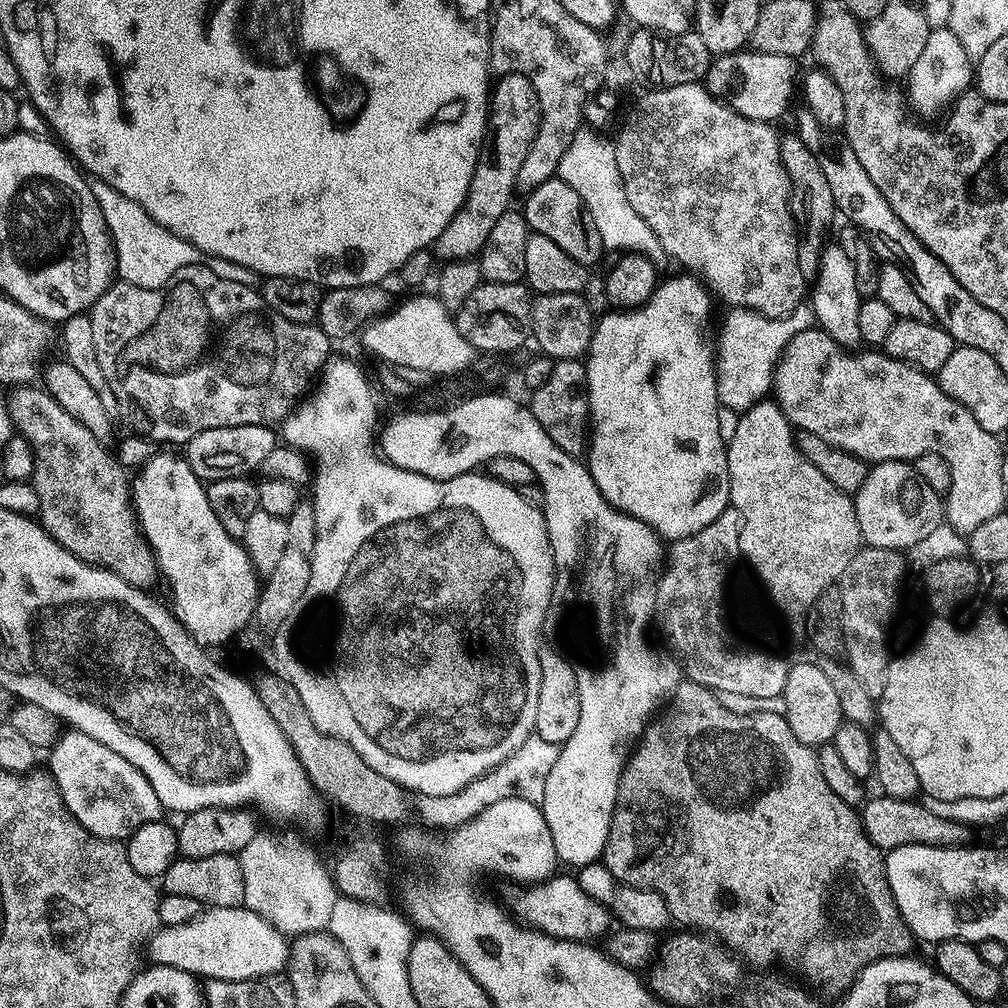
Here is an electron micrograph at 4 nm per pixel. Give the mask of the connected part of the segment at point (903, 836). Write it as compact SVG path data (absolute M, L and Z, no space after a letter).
M876 794L873 800L872 797L865 799L862 805L862 823L870 842L874 842L874 846L881 850L891 850L898 846L914 846L915 844L959 848L969 843L969 825L938 818L938 814L930 814L930 810L926 810L926 806L915 799L903 800Z

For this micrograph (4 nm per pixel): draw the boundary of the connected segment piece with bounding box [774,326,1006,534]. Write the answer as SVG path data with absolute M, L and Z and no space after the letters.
M818 326L798 333L790 341L776 364L774 399L792 423L793 429L818 434L818 438L826 438L830 446L838 446L844 452L869 462L912 462L927 452L942 454L942 458L946 458L946 466L950 466L952 471L952 488L946 493L946 504L954 529L967 534L978 530L982 522L990 522L990 518L1001 515L1006 504L1002 494L1002 462L1006 459L1006 452L1000 449L1001 437L997 433L982 430L974 414L947 396L929 373L885 356L880 350L860 351L849 351L834 342L834 338L830 338Z

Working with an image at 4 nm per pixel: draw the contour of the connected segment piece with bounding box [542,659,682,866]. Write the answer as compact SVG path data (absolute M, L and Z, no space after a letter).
M675 659L669 664L652 664L648 672L648 676L642 676L638 680L616 678L612 680L612 684L600 684L598 678L582 678L582 688L578 688L578 726L574 726L574 734L570 734L568 741L561 747L558 762L554 762L550 778L546 778L546 794L542 805L546 826L550 826L550 838L554 838L557 861L564 863L565 860L568 864L583 866L595 864L603 857L612 825L612 815L616 809L620 776L624 773L632 749L644 735L644 729L665 707L666 701L682 682L682 669Z

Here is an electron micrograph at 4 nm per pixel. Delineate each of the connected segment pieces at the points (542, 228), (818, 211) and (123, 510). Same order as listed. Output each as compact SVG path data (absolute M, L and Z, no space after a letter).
M558 178L547 180L525 196L528 197L522 205L524 220L535 235L550 238L550 242L555 242L560 249L566 250L566 254L570 254L574 262L585 266L593 266L592 264L599 262L602 245L598 230L592 225L582 198L578 198L578 194L574 194L574 190L566 186L566 182Z
M795 134L780 136L780 161L784 164L784 173L788 175L788 187L791 195L804 196L792 210L793 221L797 225L798 235L796 245L798 246L798 266L806 278L815 277L820 265L820 250L822 241L825 239L824 227L831 222L832 216L837 215L834 194L830 194L830 182L826 182L826 174L822 174L822 166L818 166L816 153L806 150L806 146Z
M20 390L15 397L14 395L8 401L8 410L12 414L13 429L19 435L24 436L28 443L32 445L32 479L31 483L34 490L38 490L38 506L40 507L40 515L38 522L52 537L55 538L60 545L66 550L70 550L70 554L74 554L78 558L82 558L88 564L97 564L99 568L108 568L114 574L118 574L126 582L130 582L130 586L135 588L142 588L145 590L151 589L151 584L158 580L158 569L156 561L152 555L151 549L144 543L144 539L136 519L134 517L134 509L130 503L130 480L125 469L121 468L116 463L115 459L104 449L105 445L94 438L94 434L90 434L90 430L86 430L86 426L82 426L82 422L78 422L70 414L66 414L66 410L62 410L62 406L58 406L58 402L52 396L48 395L47 391L40 390L40 392L28 392L32 390Z

